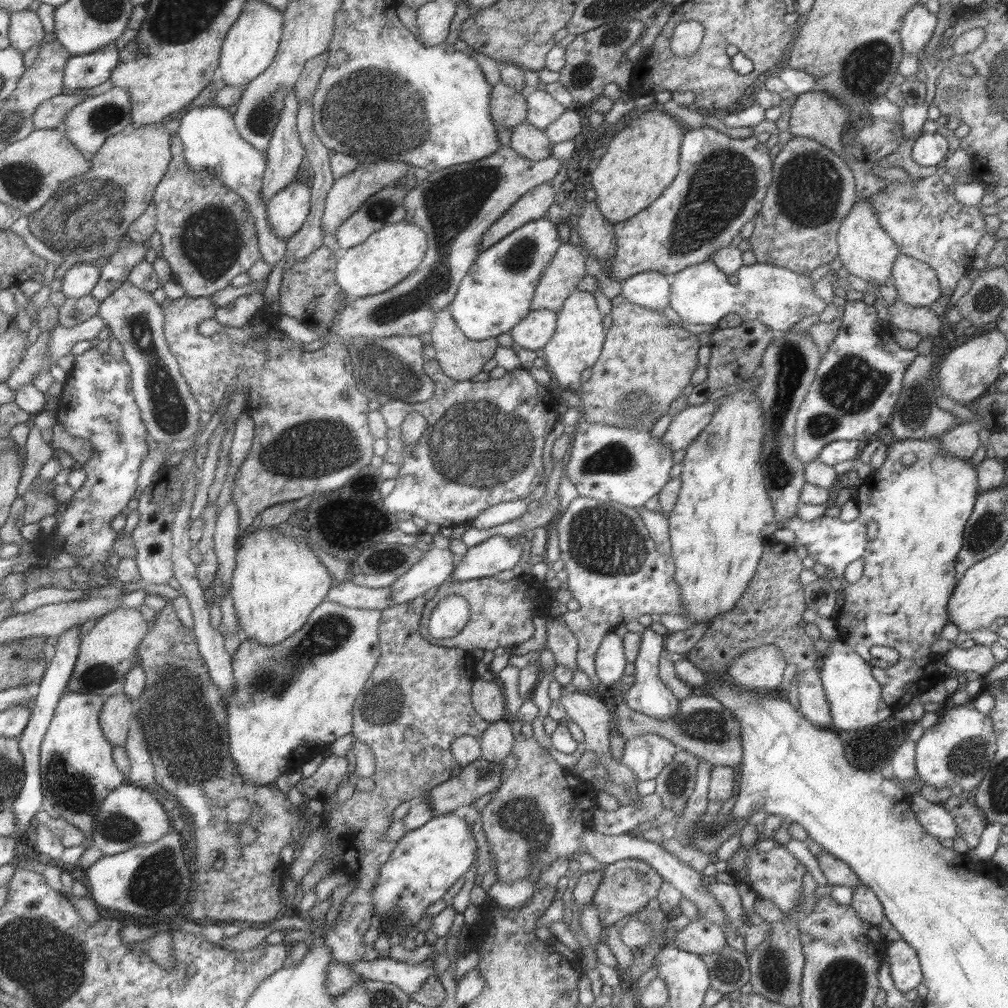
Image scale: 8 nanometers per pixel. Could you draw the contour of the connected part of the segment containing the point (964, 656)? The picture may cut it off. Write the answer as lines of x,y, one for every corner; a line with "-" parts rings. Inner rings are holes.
977,643
970,648
951,647
943,658
947,666
959,673
976,672
983,677
997,665
989,646

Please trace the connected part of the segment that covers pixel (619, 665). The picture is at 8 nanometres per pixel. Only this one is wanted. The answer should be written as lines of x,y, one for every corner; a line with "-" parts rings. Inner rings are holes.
610,633
599,643
594,656
594,669
601,688
618,686
625,664
622,637

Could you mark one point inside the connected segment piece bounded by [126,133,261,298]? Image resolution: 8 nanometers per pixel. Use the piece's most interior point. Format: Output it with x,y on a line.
207,238

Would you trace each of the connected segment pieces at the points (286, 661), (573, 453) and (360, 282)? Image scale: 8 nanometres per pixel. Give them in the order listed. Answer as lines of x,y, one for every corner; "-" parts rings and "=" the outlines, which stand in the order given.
328,600
321,601
311,612
309,618
299,631
293,632
289,638
285,638
283,642
273,645
259,644
257,640
249,640
246,638
232,652
231,674
232,674
232,691
228,695
223,695
224,711
226,712
226,735
228,738
228,754
232,762
237,767
239,776
243,778
243,782
254,784
255,786
274,785
278,776
287,771
297,773
298,767
313,756
316,752
331,745
339,736
343,736
350,732
352,727
352,708
353,701
357,698
357,694
361,694
365,686
365,680
371,676
371,671
375,668
377,659
380,655
379,638
377,628
380,624
379,609
362,609
343,606
336,602
=
580,416
572,434
573,443
564,462
563,474
575,486
578,496
588,497
600,502
611,501
628,508
641,508
651,496
658,495
661,488
670,480
669,469
671,453
660,444
660,438
649,436
649,428
619,428
599,423
586,422
=
405,220
383,226
363,242
341,251
334,268
334,282
349,299
379,295
409,276
422,261
426,248
426,234
420,226

